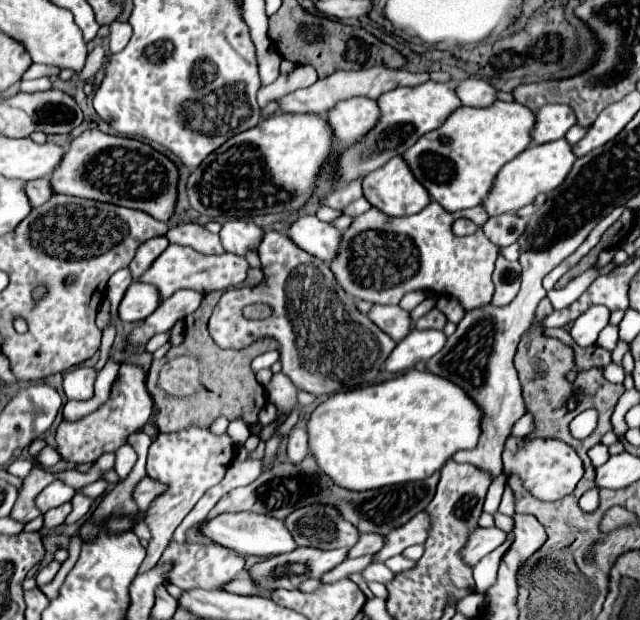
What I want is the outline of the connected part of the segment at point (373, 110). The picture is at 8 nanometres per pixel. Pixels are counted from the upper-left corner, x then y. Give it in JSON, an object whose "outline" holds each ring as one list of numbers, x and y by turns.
{"outline":[[352,97,330,109,328,121,340,145,352,147,352,143,360,143,360,139,364,139,364,135,380,121,380,105,368,97]]}

